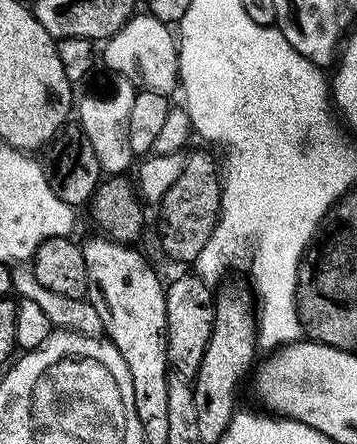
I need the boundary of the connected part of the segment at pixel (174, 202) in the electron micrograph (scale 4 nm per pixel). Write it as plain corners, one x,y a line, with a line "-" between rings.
190,151
186,156
184,171
176,183
164,193
162,209
162,247
170,259
178,263
193,264
200,257
204,245
212,237
222,209
222,175
220,163
206,151

